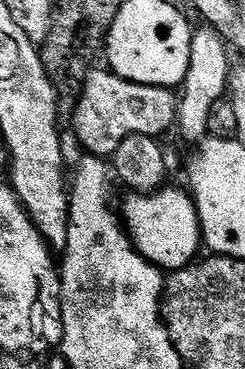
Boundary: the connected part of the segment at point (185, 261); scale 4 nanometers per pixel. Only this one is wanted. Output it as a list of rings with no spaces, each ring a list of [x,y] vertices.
[[[168,184],[147,194],[132,192],[127,196],[129,198],[124,202],[124,210],[122,206],[122,221],[136,250],[147,262],[153,262],[161,270],[171,272],[197,261],[199,254],[196,253],[202,250],[200,217],[187,189],[179,190]]]

